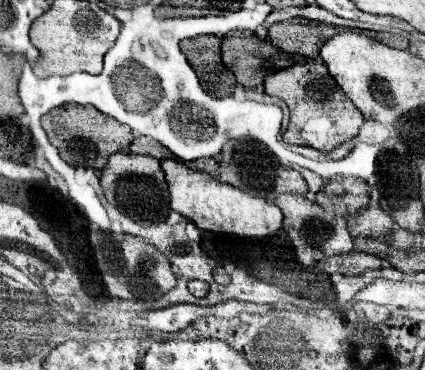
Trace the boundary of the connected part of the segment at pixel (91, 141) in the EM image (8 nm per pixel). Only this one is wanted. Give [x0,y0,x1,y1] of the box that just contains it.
[42,104,132,170]

